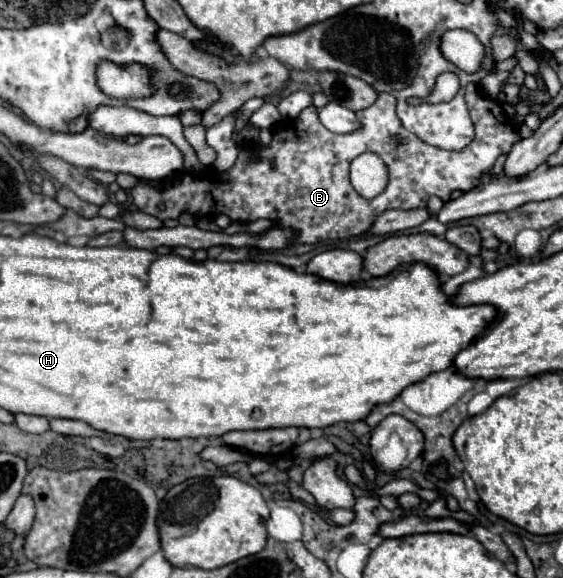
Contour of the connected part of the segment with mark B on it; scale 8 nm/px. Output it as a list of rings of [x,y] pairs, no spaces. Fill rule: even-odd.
[[[474,83],[466,85],[464,99],[466,99],[466,105],[470,105],[470,117],[472,117],[476,135],[474,135],[472,143],[468,147],[464,147],[462,151],[444,151],[444,149],[426,145],[424,141],[418,141],[410,131],[402,129],[398,115],[396,115],[396,97],[390,93],[380,93],[378,101],[370,109],[356,113],[358,119],[362,121],[362,129],[358,129],[358,133],[338,135],[338,133],[328,131],[320,123],[316,107],[308,107],[302,111],[302,115],[298,119],[284,121],[284,123],[280,123],[280,127],[274,129],[274,139],[272,139],[270,147],[266,147],[266,149],[260,145],[244,147],[230,171],[226,171],[222,175],[216,171],[206,171],[204,177],[180,173],[178,177],[172,177],[168,181],[140,181],[136,187],[132,187],[132,199],[140,211],[154,215],[162,221],[178,219],[182,215],[182,211],[194,213],[194,215],[208,215],[208,211],[210,211],[210,213],[224,213],[232,221],[278,219],[282,227],[298,229],[296,243],[318,243],[318,241],[326,241],[326,239],[356,237],[356,235],[366,233],[370,229],[370,225],[374,223],[374,217],[378,217],[380,213],[384,213],[388,209],[422,209],[422,207],[426,207],[426,203],[432,195],[440,197],[442,201],[448,201],[452,191],[466,193],[466,191],[478,187],[482,183],[482,175],[494,167],[496,159],[500,155],[510,153],[512,145],[520,141],[520,133],[514,129],[514,125],[510,123],[510,127],[506,127],[506,115],[504,115],[500,101],[492,101],[486,95],[482,95],[480,87]],[[364,151],[378,153],[390,169],[390,181],[388,181],[386,191],[374,199],[360,197],[348,179],[348,169],[350,169],[352,159]],[[246,153],[262,153],[262,161],[258,161],[258,165],[246,165]],[[272,159],[276,161],[274,169],[270,167]],[[160,203],[164,203],[162,211],[158,209]]]

